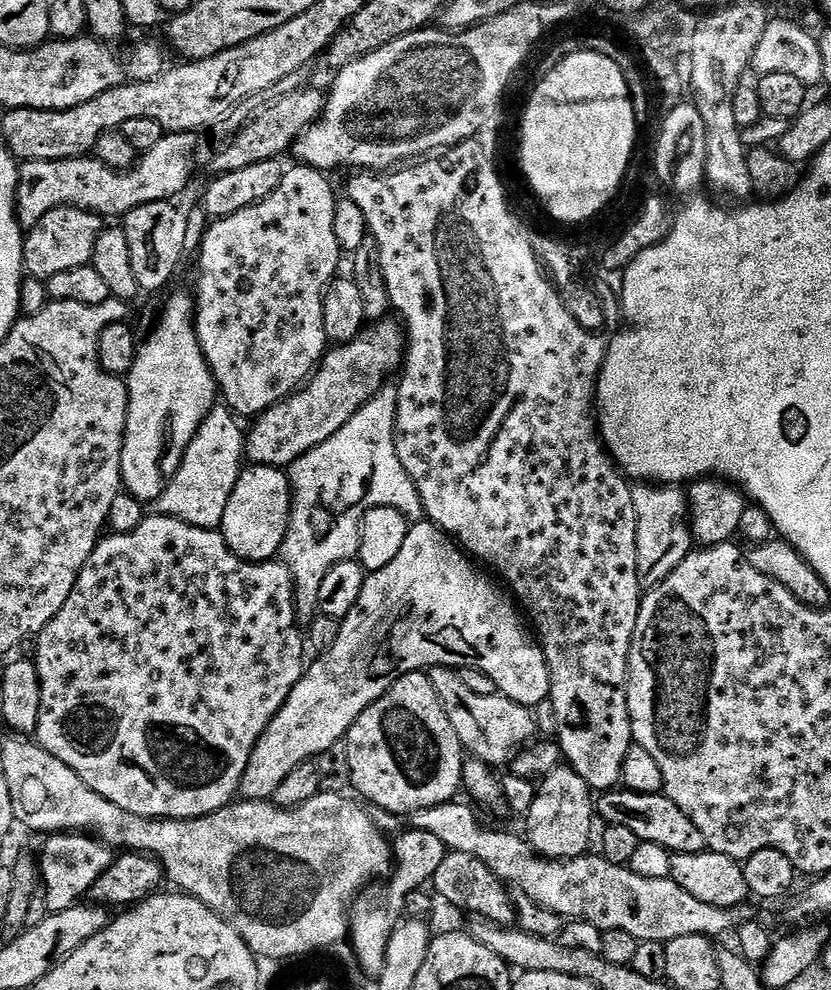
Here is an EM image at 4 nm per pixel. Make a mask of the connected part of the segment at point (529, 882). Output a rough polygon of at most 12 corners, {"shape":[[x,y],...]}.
{"shape":[[471,803],[411,813],[411,827],[474,854],[565,921],[667,944],[757,919],[604,855],[540,855],[483,828]]}

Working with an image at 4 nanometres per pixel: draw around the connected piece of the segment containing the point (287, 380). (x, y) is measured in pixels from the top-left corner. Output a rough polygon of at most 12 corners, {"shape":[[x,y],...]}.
{"shape":[[297,163],[211,221],[194,319],[255,418],[330,341],[338,193]]}

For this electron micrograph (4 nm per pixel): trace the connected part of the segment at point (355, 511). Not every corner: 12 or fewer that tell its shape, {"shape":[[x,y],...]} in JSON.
{"shape":[[386,384],[290,465],[296,614],[359,557],[369,507],[425,519]]}

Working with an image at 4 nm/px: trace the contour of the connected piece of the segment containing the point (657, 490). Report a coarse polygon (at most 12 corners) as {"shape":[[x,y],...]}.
{"shape":[[680,486],[633,487],[641,589],[693,551]]}

